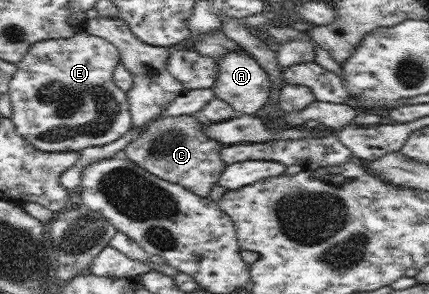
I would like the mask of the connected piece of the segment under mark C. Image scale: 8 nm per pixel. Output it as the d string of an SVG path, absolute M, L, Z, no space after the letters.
M198 114L157 118L149 122L147 130L141 132L124 150L129 159L147 172L163 180L179 183L187 190L207 198L211 188L218 184L227 164L220 155L223 144L204 133L203 122Z

